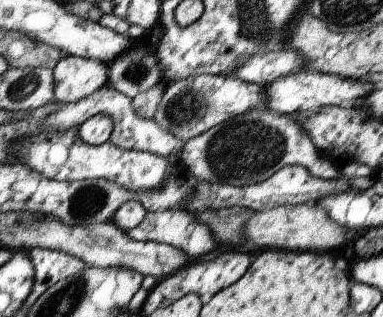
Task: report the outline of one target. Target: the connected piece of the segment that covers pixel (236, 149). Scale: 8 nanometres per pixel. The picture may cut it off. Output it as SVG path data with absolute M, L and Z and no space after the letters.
M253 108L188 140L181 152L181 163L181 169L191 172L197 180L231 186L263 182L287 165L305 166L323 180L344 178L337 167L323 160L309 134L293 116L261 108Z

